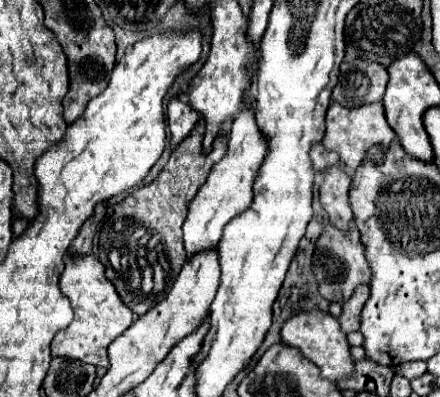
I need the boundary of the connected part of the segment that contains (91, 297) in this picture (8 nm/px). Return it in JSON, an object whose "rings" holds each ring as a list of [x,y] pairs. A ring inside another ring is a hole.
{"rings":[[[68,254],[66,270],[60,276],[60,290],[70,298],[74,308],[74,320],[68,328],[60,330],[52,340],[52,356],[74,358],[100,368],[108,368],[108,346],[134,322],[134,314],[128,312],[116,288],[104,274],[104,264],[94,256]]]}

